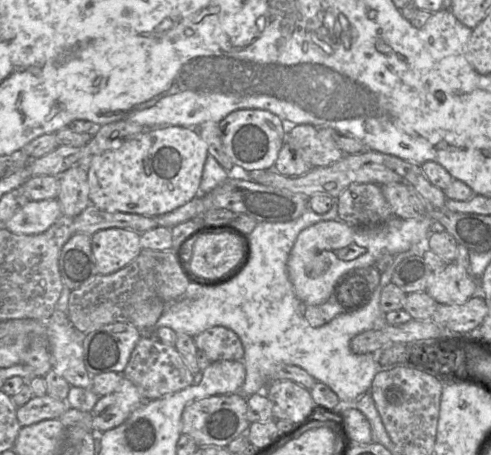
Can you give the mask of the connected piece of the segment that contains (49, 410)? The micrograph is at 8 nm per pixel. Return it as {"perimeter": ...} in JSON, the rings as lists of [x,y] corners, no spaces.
{"perimeter":[[[45,394],[34,396],[23,406],[17,408],[17,419],[22,426],[29,426],[47,419],[58,419],[70,405],[65,400],[58,400]]]}

